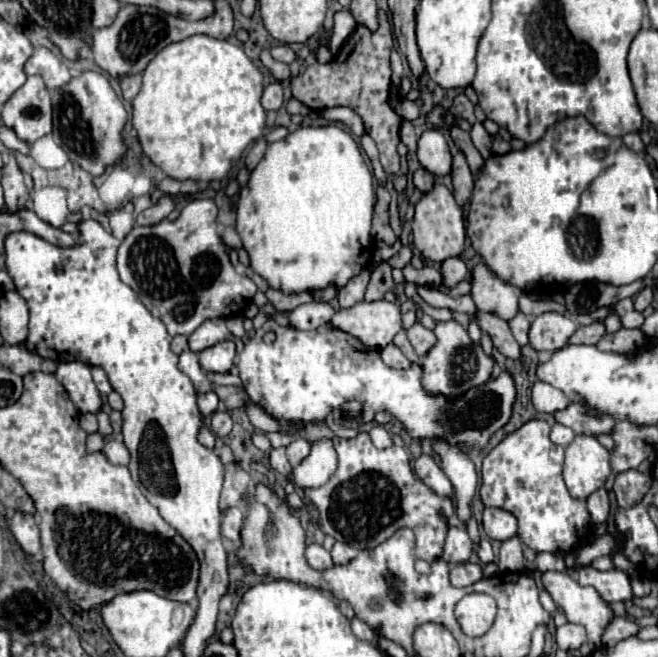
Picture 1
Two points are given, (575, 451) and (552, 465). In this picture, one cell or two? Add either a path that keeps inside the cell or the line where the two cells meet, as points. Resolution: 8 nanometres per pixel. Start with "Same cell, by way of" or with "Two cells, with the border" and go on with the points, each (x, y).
Two cells, with the border (565, 447), (563, 479), (566, 488), (568, 489), (568, 492), (570, 493), (570, 496), (572, 496), (572, 498), (577, 498), (578, 500), (585, 500)

